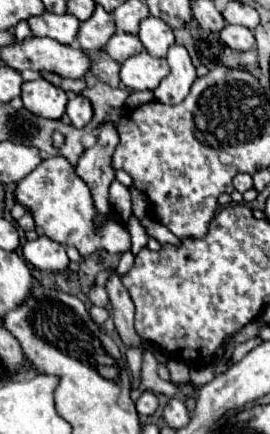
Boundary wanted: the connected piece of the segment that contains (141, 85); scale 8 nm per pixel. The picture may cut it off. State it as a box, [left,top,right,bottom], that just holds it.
[119,51,169,91]

